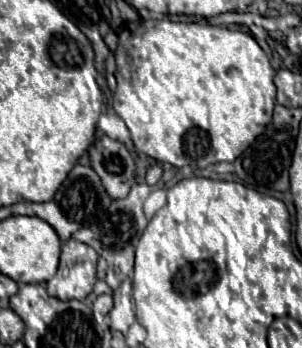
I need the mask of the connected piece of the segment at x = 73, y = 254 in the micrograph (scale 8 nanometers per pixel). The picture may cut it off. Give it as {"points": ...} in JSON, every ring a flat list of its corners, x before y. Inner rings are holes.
{"points":[[67,240,61,250,57,274,47,282,47,292,59,300,85,300,95,284,97,252,77,240]]}

